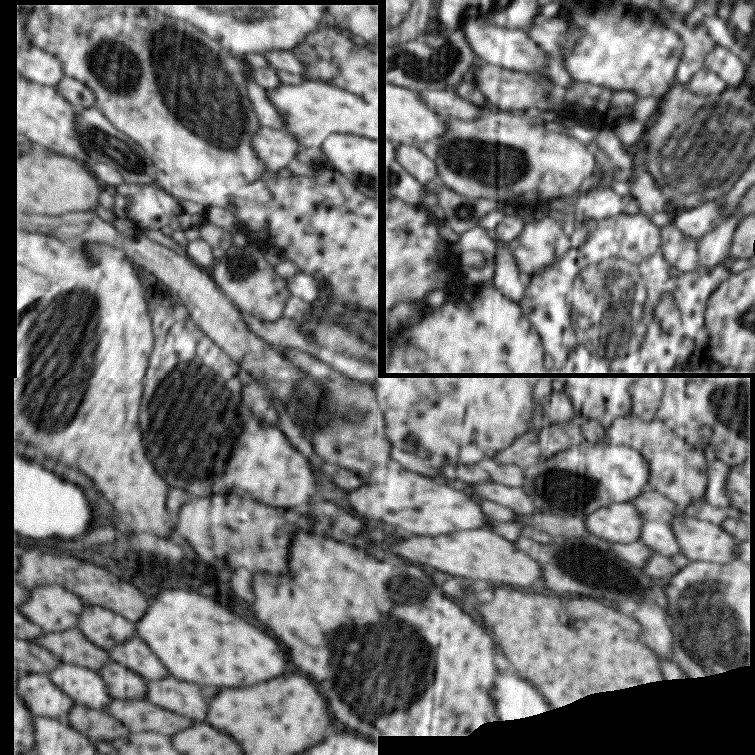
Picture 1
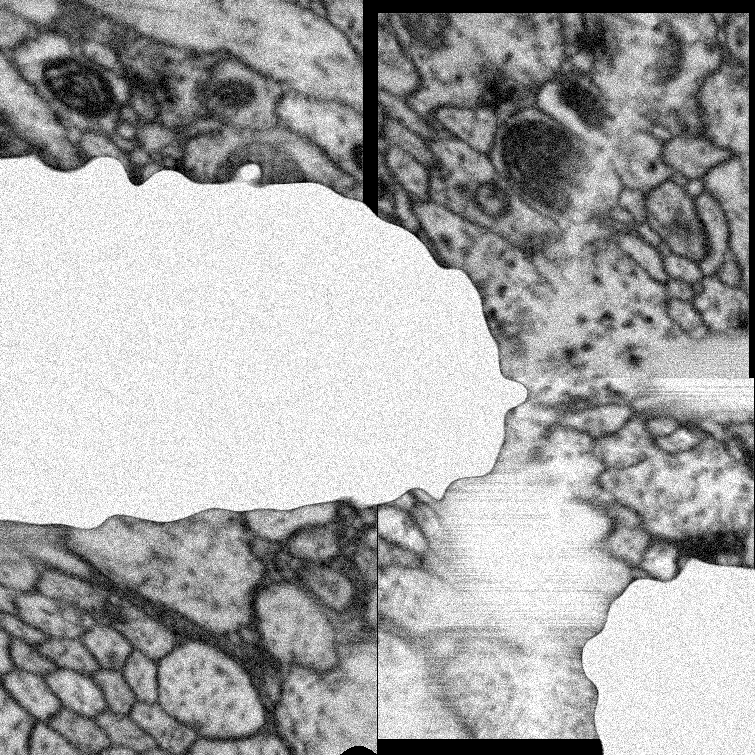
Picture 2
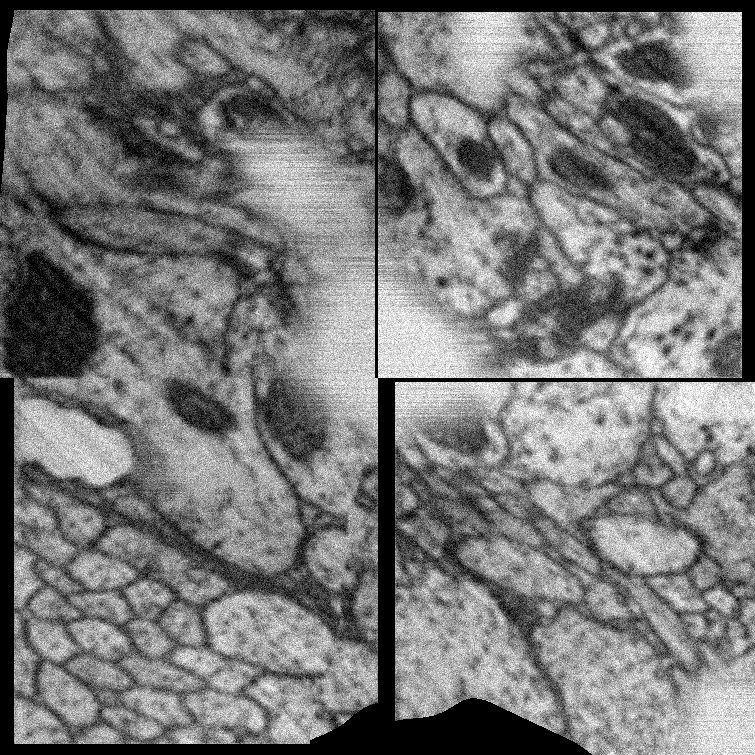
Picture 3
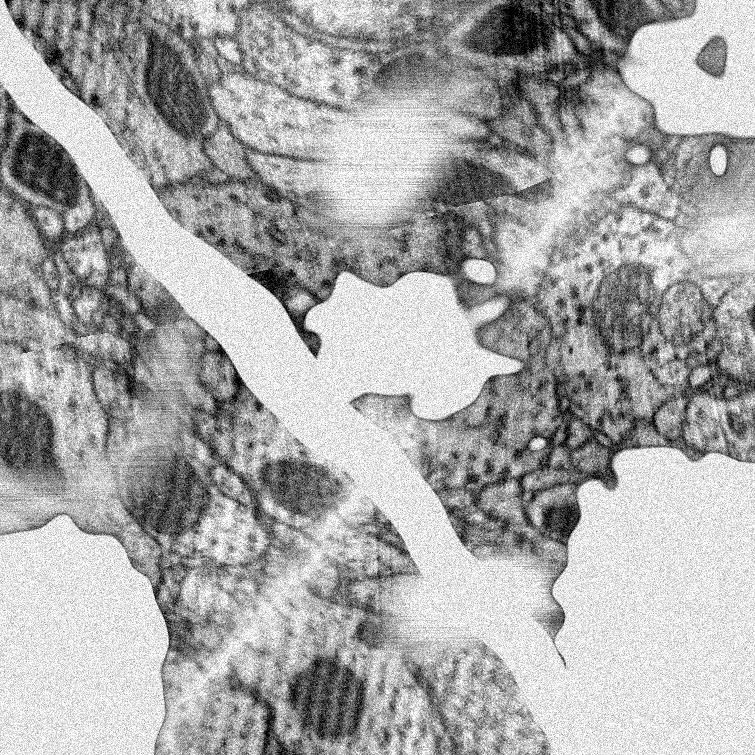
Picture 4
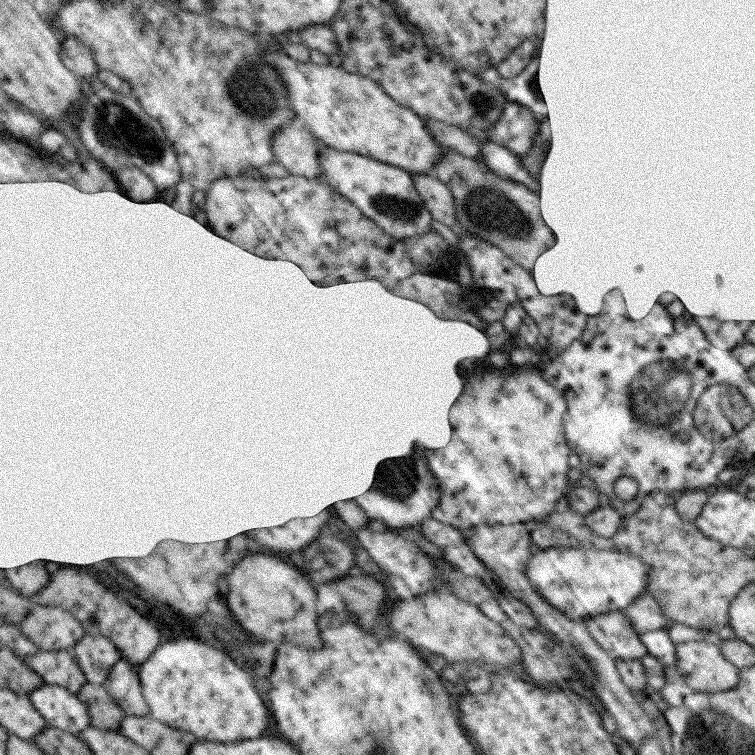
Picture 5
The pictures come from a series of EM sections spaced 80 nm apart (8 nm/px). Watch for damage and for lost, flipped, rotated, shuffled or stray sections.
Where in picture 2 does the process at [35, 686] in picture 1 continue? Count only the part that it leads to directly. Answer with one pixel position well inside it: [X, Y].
[32, 690]

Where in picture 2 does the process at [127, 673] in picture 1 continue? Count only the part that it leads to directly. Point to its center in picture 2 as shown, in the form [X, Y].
[121, 697]

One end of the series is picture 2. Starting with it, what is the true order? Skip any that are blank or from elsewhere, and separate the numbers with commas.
2, 3, 5, 4, 1

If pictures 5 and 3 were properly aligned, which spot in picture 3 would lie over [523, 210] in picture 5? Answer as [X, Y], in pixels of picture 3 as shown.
[622, 177]

